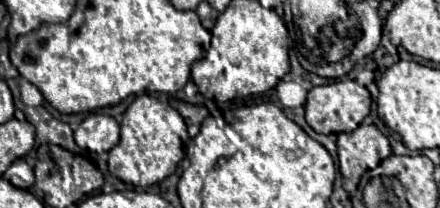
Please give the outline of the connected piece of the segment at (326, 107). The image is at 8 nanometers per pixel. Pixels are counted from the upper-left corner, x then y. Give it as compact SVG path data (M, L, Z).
M344 78L334 84L318 86L308 92L306 100L306 122L320 134L340 134L340 132L352 132L360 126L360 122L370 114L370 92L360 86L358 82Z

